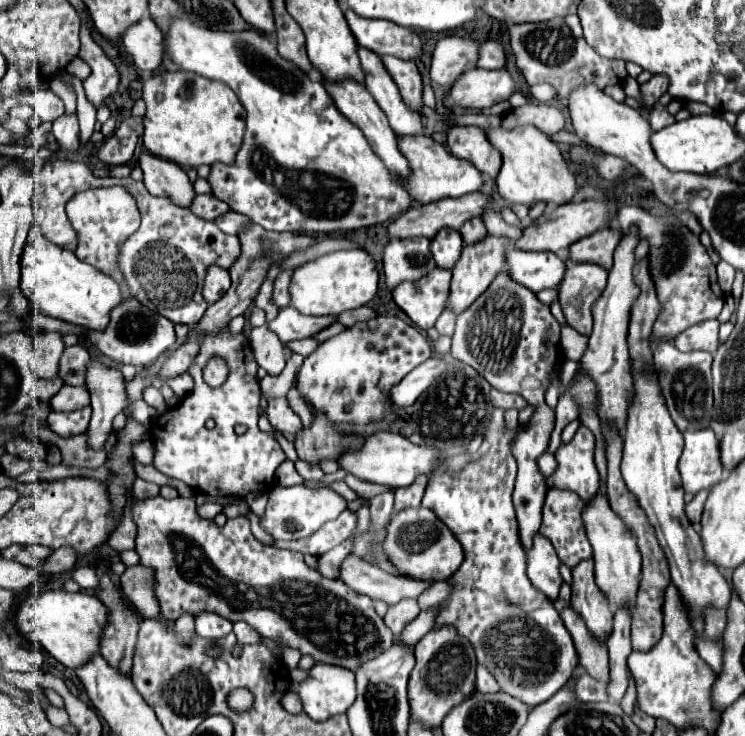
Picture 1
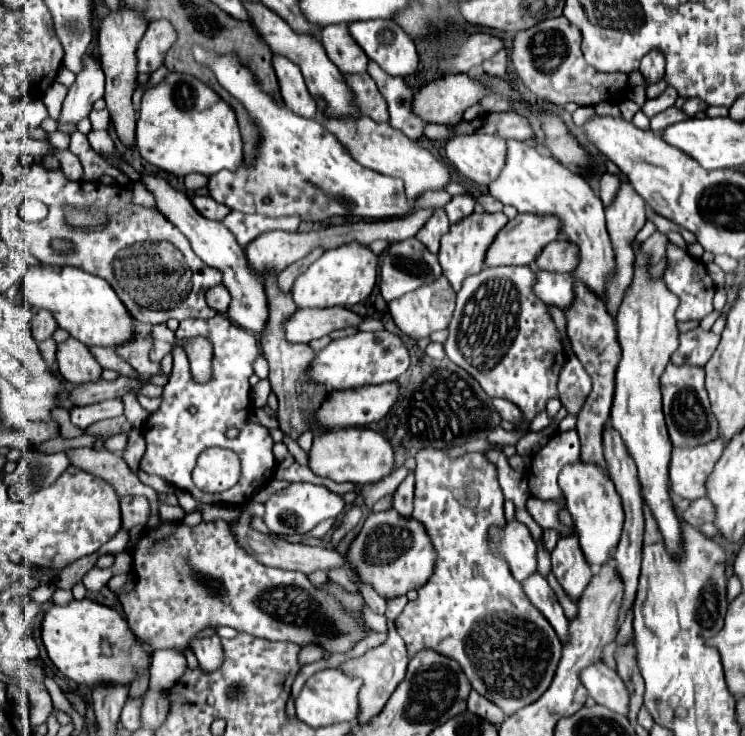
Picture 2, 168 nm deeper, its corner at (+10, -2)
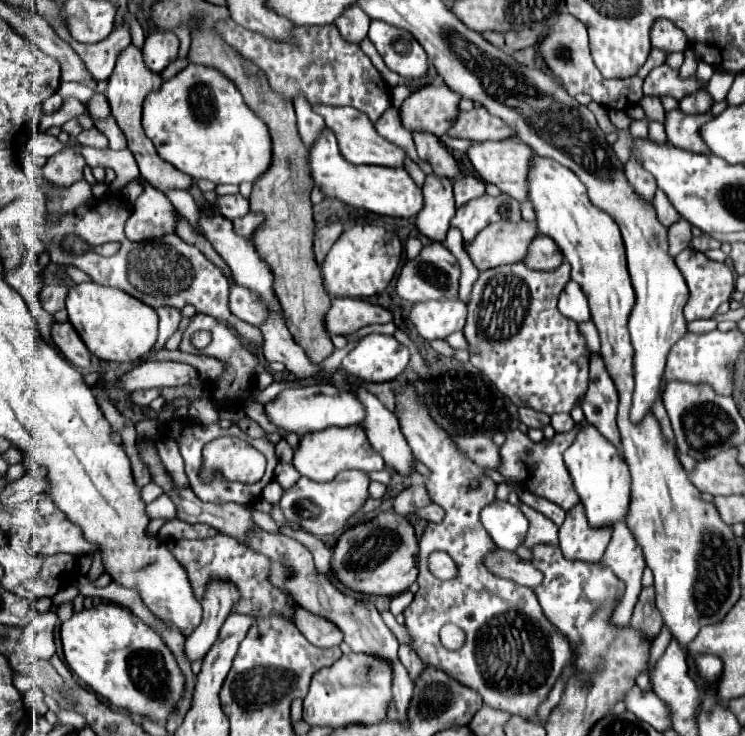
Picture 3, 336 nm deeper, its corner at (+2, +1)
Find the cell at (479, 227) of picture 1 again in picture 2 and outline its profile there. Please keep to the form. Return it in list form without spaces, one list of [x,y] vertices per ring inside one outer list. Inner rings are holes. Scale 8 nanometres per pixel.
[[[454,196],[448,204],[446,204],[446,214],[450,218],[450,224],[456,224],[460,220],[464,220],[466,216],[470,216],[474,212],[474,200],[470,196]]]

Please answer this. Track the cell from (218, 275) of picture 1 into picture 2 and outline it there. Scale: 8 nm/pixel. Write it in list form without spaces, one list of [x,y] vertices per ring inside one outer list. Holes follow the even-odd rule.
[[[216,284],[216,286],[212,286],[212,288],[206,290],[206,302],[216,312],[224,314],[226,312],[226,306],[230,304],[230,292],[226,290],[224,284]]]

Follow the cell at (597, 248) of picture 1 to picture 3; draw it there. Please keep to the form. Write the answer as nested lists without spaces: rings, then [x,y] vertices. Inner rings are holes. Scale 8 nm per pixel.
[[[536,235],[528,247],[526,257],[522,259],[522,263],[530,269],[540,269],[540,271],[552,271],[554,267],[558,267],[558,263],[562,263],[562,253],[558,251],[556,243],[546,237],[546,235]]]

